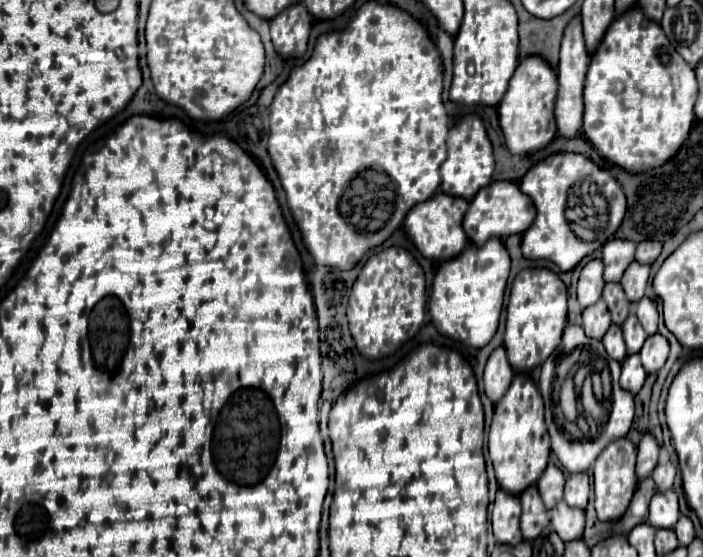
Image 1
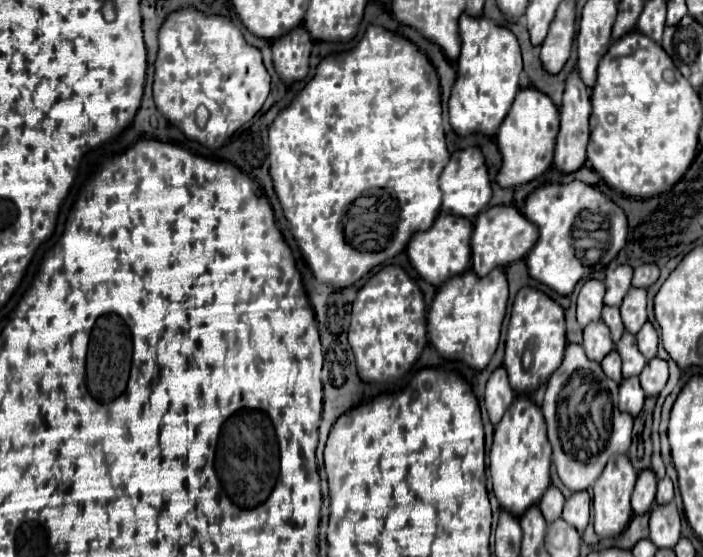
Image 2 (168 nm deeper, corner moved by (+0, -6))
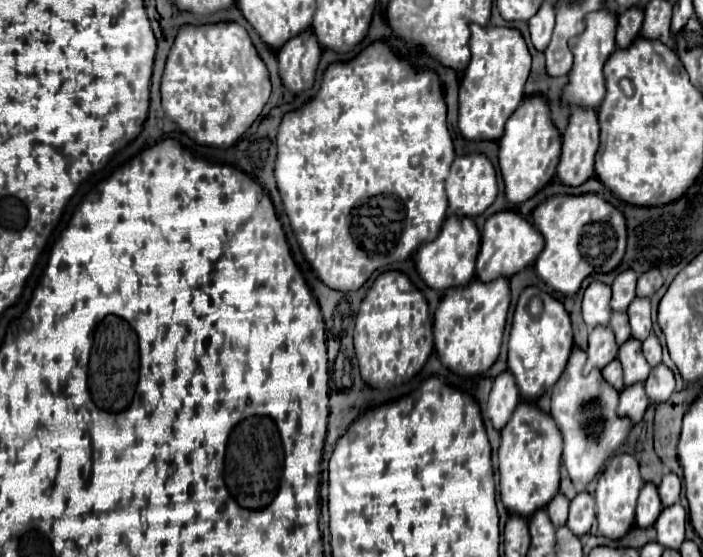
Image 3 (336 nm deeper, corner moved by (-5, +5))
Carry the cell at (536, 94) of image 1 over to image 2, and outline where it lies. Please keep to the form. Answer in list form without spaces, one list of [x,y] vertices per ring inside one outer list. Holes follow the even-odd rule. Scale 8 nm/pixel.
[[[535,88],[521,90],[519,96],[515,98],[515,104],[511,106],[511,112],[507,114],[507,120],[503,120],[495,136],[503,160],[499,174],[495,178],[497,184],[501,188],[517,188],[521,184],[539,178],[553,162],[557,132],[559,132],[559,110],[551,102],[551,98]]]

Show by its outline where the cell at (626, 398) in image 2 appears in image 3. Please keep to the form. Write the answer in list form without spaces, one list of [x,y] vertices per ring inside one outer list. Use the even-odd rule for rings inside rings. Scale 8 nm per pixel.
[[[634,383],[628,385],[620,391],[620,405],[618,405],[618,413],[632,417],[632,423],[638,423],[648,407],[648,397],[644,393],[644,385],[642,383]]]

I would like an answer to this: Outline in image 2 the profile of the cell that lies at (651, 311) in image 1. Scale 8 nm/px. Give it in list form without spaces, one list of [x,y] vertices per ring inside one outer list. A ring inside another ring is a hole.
[[[647,322],[637,334],[637,346],[639,346],[639,352],[645,356],[645,360],[651,360],[657,356],[657,342],[659,342],[657,332],[651,326],[651,322]]]

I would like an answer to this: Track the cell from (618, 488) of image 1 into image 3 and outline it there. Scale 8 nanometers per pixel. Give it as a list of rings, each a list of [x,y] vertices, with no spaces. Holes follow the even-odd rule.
[[[620,453],[620,455],[614,455],[610,459],[604,473],[600,475],[600,481],[598,481],[596,493],[594,493],[596,495],[596,517],[598,517],[600,535],[610,537],[610,539],[620,539],[632,529],[636,499],[638,499],[638,491],[642,485],[644,485],[644,481],[642,481],[640,471],[638,471],[638,461],[632,455]]]

